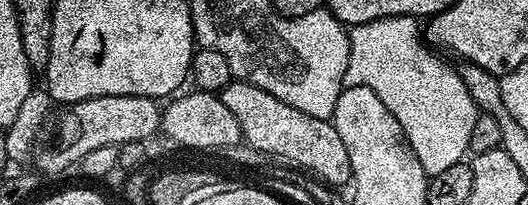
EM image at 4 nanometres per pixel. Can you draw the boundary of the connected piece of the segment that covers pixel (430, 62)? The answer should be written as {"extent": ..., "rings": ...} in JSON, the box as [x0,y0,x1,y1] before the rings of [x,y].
{"extent":[342,16,478,177],"rings":[[[387,16],[348,28],[348,59],[342,64],[343,87],[367,86],[374,90],[374,94],[381,98],[402,126],[405,141],[429,177],[442,174],[442,170],[461,163],[469,155],[470,133],[474,131],[474,122],[478,115],[474,98],[470,98],[470,90],[467,90],[459,73],[446,66],[437,56],[439,55],[423,40],[422,24],[417,17]]]}

